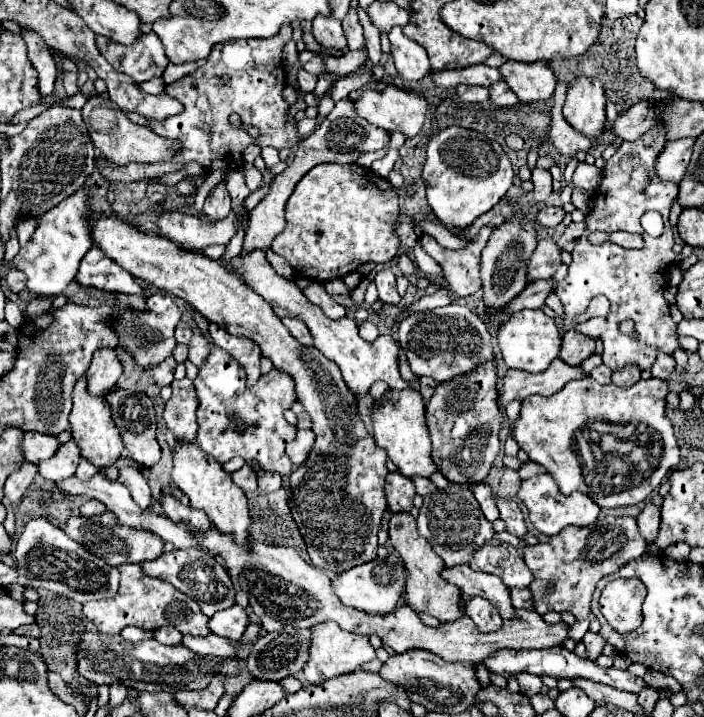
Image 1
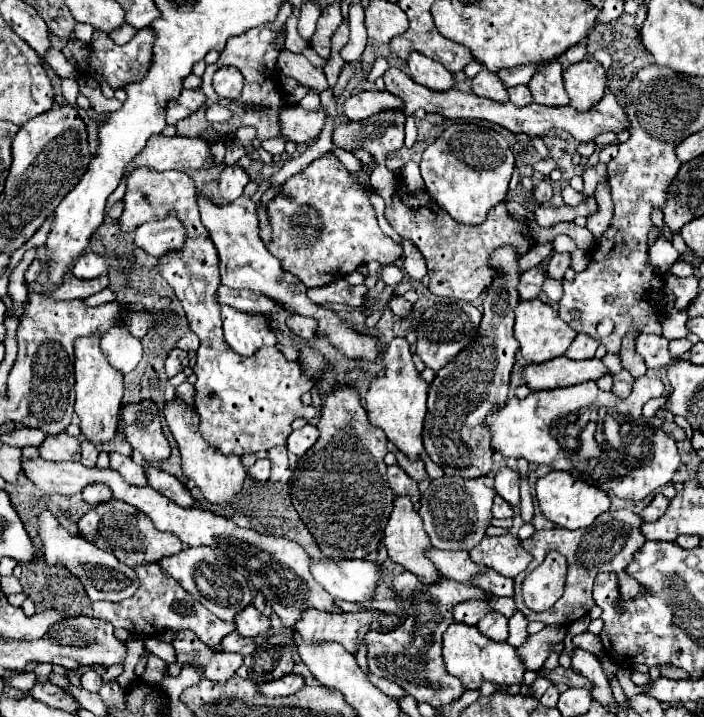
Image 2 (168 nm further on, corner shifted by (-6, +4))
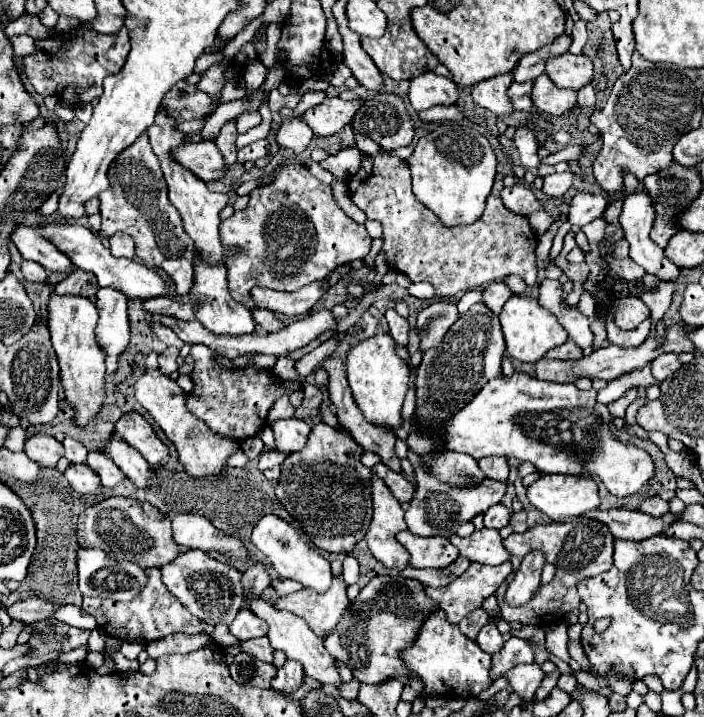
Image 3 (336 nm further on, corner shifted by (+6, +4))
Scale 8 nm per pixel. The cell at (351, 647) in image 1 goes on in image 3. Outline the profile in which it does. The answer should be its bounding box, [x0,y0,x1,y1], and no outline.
[276,577,350,637]

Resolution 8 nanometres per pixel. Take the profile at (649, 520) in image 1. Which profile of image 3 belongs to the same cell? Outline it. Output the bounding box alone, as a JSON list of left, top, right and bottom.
[640,495,670,517]

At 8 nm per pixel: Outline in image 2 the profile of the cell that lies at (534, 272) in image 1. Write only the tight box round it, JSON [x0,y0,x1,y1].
[518,265,546,299]

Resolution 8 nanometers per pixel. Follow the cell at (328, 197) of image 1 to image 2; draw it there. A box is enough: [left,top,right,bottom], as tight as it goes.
[268,151,402,287]

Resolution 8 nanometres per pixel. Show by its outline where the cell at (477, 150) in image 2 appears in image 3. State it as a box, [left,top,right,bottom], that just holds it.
[408,119,496,227]

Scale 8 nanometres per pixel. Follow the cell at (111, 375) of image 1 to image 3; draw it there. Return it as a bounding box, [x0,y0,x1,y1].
[96,287,130,357]

